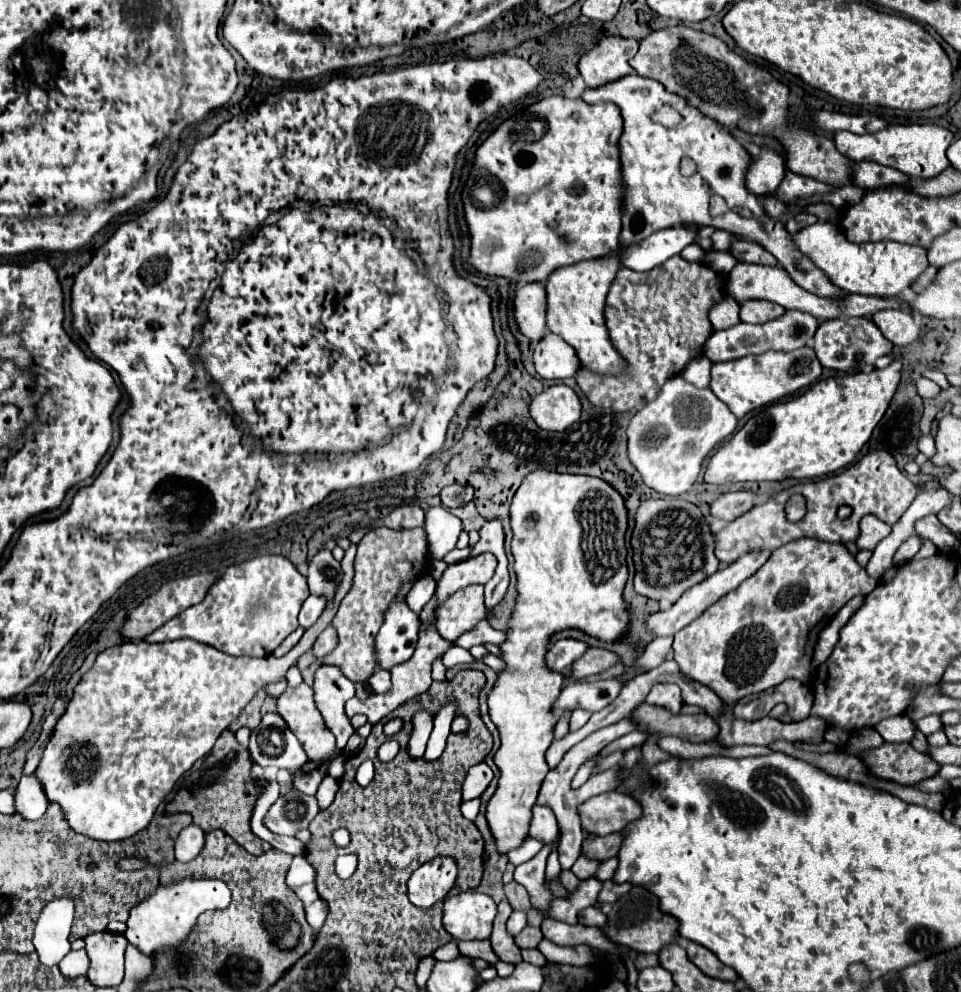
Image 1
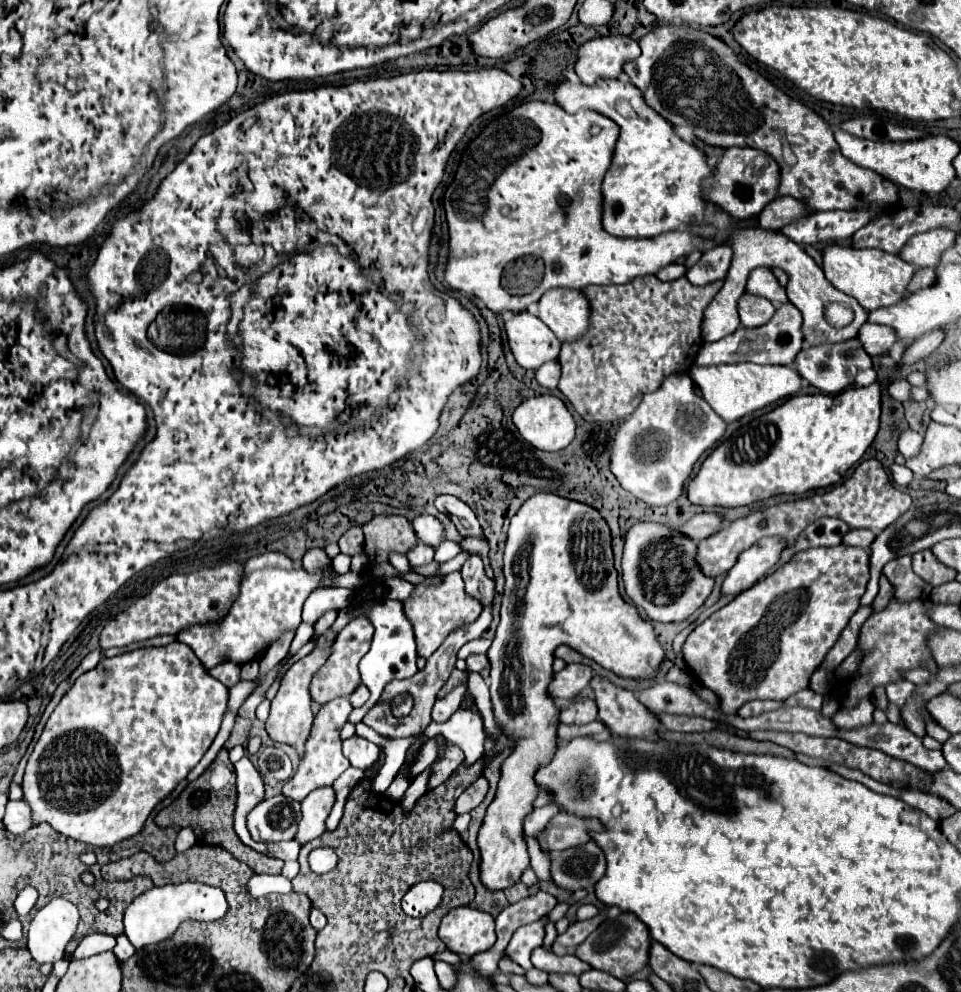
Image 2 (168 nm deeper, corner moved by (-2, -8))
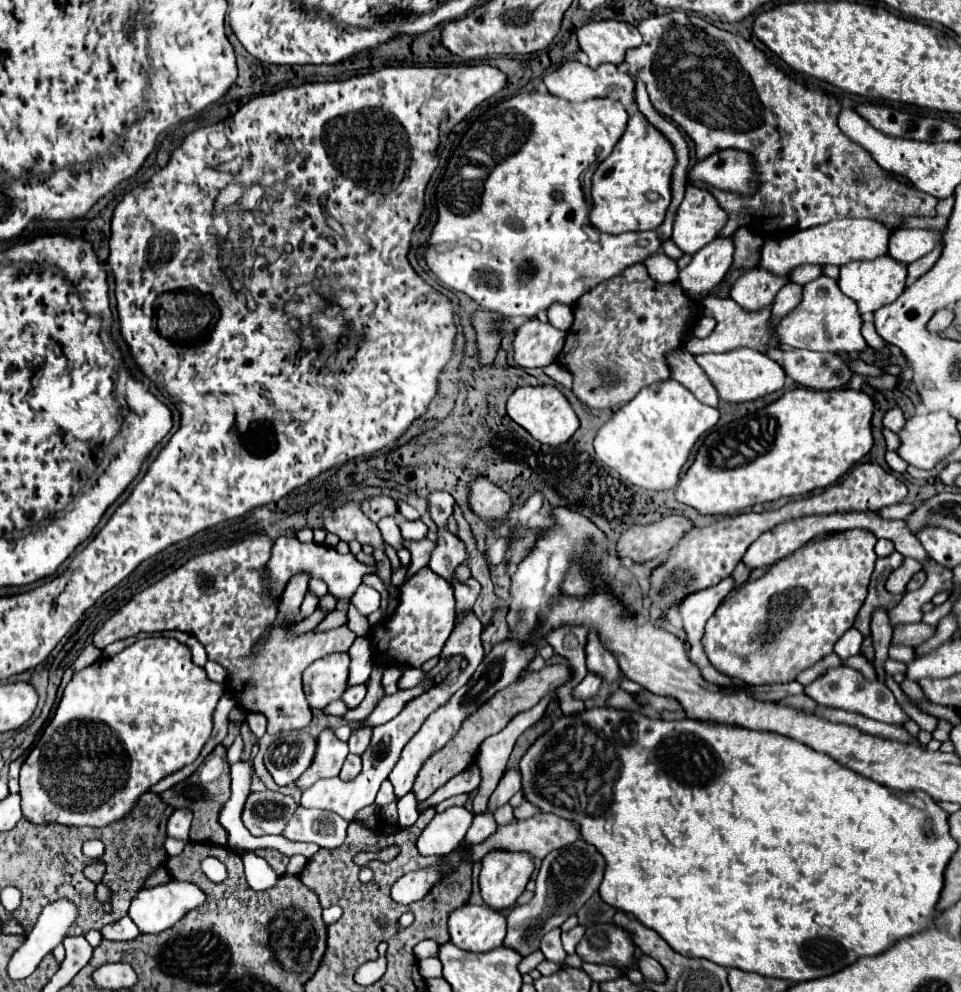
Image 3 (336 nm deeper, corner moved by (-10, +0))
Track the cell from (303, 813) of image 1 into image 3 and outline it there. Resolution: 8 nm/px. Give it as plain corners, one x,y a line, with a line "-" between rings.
252,792
244,806
244,826
254,836
282,834
296,808
296,800
282,792

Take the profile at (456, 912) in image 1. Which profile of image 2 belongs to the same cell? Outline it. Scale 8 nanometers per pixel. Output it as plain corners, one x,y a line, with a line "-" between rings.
462,906
462,908
450,910
442,918
438,936
450,952
470,958
494,946
496,942
494,918
488,912

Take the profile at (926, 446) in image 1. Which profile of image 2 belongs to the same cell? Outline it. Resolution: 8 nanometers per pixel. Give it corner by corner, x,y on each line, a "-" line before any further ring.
902,430
898,436
898,450
904,458
912,458
920,452
920,444
922,444
922,434
914,432
914,430

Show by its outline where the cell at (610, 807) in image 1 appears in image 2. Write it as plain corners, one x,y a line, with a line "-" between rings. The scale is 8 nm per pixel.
558,812
550,822
548,828
536,836
540,848
544,852
556,852
556,850
566,850
570,846
580,846
590,840
586,830
600,830
598,820
580,820
572,814

